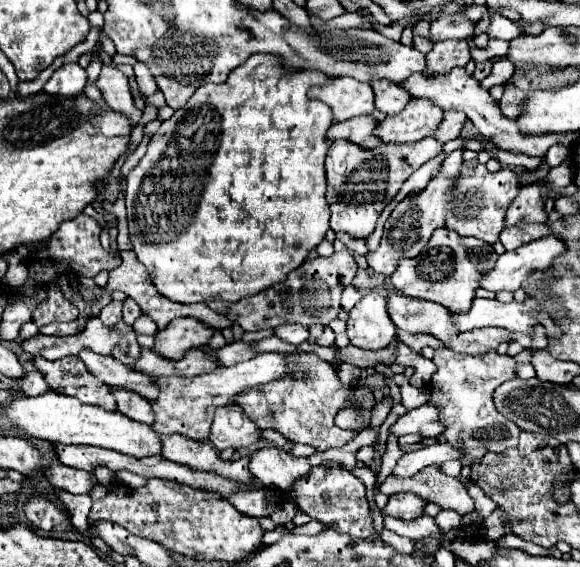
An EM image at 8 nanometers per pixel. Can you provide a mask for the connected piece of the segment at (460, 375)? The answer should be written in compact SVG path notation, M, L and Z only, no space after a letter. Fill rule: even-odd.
M437 348L433 364L437 366L437 372L425 388L429 392L427 404L435 404L439 410L439 422L445 426L445 430L437 436L439 444L451 444L453 448L463 450L463 456L459 458L463 466L475 464L487 452L503 452L517 446L521 430L497 412L493 402L495 388L517 376L513 356L499 356L495 350L481 356L469 356L451 352L449 348Z

